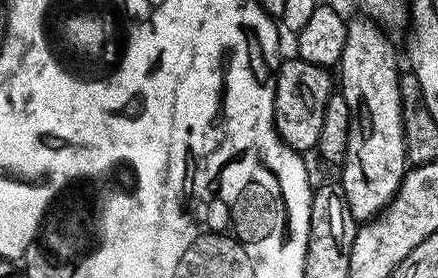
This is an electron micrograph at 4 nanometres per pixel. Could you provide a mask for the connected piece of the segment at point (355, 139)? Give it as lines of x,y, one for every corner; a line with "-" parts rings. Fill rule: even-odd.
371,17
363,18
347,20
346,49
342,51
342,57
338,64
338,91
339,94
346,97
346,105
350,105
352,114
348,148
343,164
339,168
341,171
338,181
344,186
348,208
357,221
375,219
396,196
406,174
400,59
396,56
396,47
392,44
391,37
384,32
387,30
377,20

